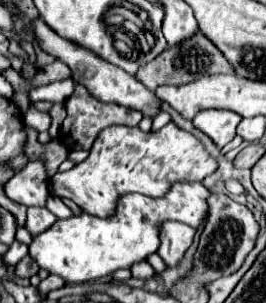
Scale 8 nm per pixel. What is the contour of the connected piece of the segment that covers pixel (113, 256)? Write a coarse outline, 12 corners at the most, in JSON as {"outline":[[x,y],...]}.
{"outline":[[200,181],[160,199],[126,193],[116,215],[56,221],[40,269],[92,283],[156,253],[164,221],[198,229]]}

